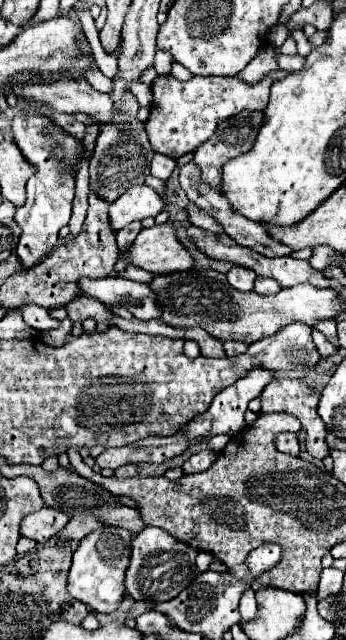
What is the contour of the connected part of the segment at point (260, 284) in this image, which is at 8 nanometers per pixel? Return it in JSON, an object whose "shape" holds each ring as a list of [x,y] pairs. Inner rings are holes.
{"shape":[[[256,277],[256,283],[254,283],[254,291],[260,293],[260,295],[274,295],[278,293],[282,287],[274,281],[274,279],[266,279],[266,277]]]}

